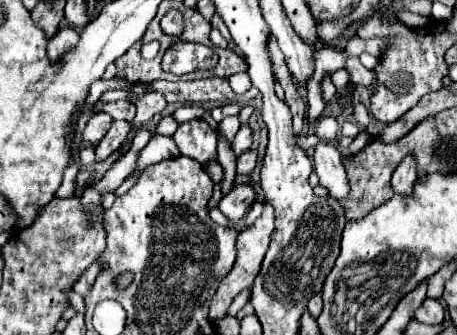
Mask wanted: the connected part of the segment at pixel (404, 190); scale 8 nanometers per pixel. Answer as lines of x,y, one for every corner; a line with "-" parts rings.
406,156
392,174
392,188
396,194
412,194
416,180
416,162
412,156

